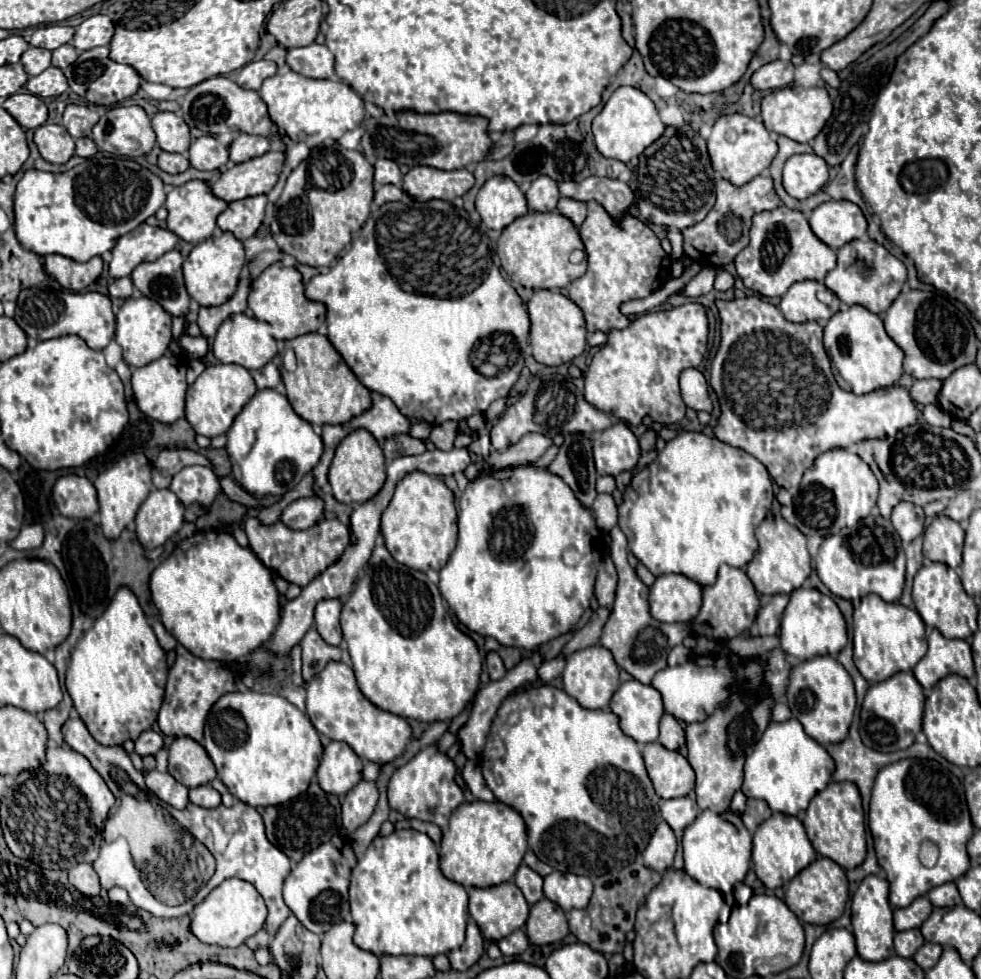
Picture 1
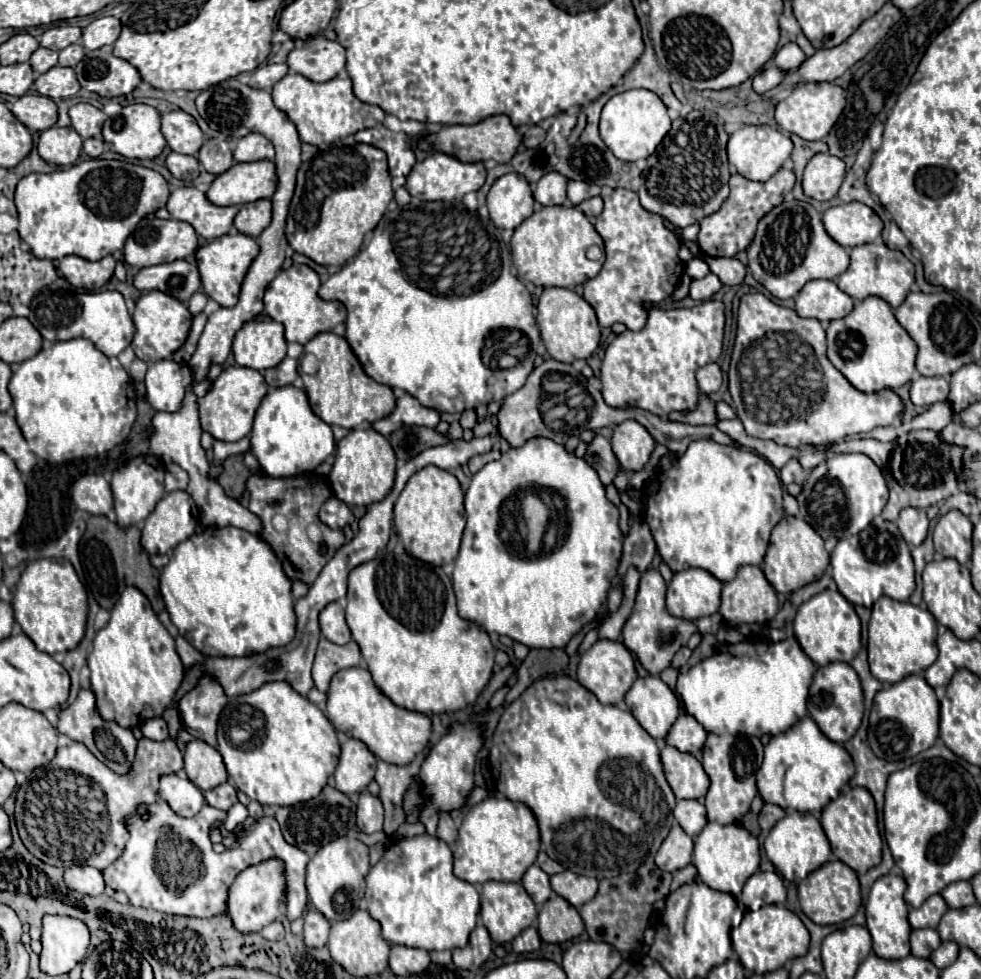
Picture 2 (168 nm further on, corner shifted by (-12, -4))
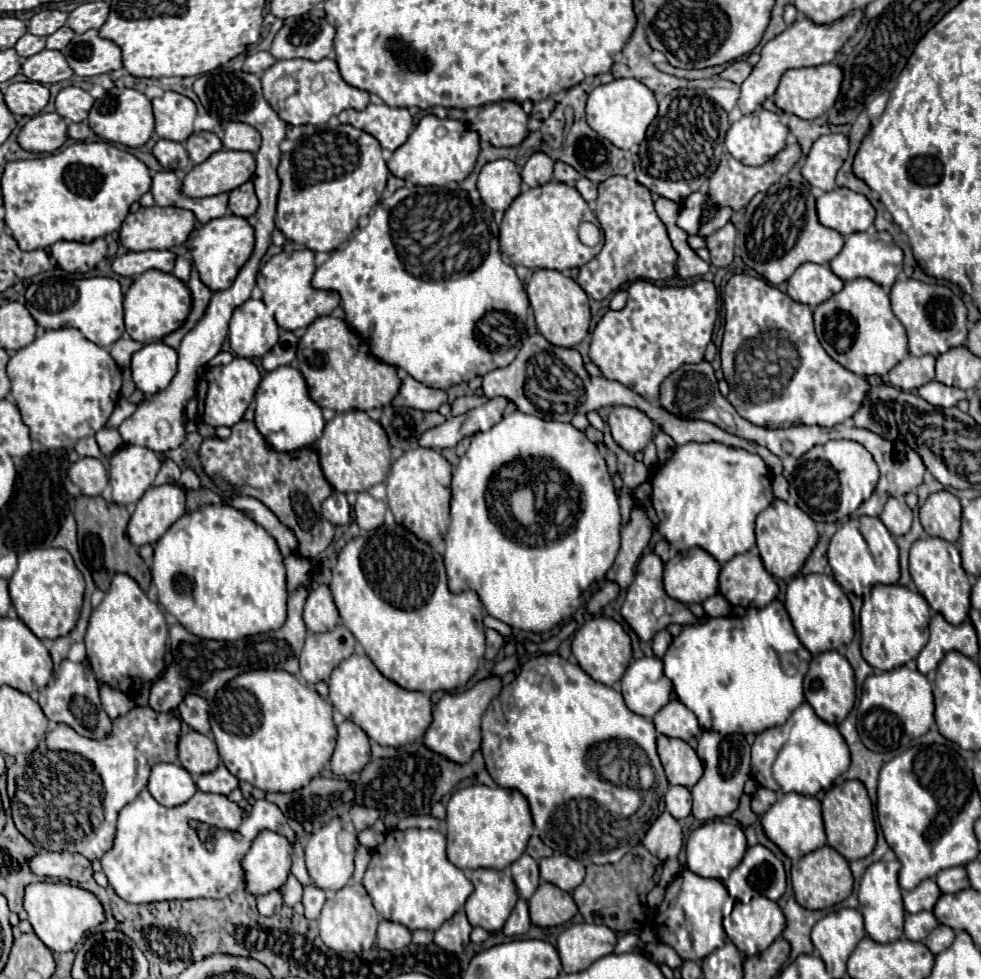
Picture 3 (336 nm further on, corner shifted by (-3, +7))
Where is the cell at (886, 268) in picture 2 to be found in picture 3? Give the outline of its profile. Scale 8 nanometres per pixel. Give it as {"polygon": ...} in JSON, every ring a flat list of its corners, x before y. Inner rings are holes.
{"polygon":[[854,232,846,238,840,254,830,262,830,270,844,282,856,278,868,278,884,288,890,288,902,270,902,250,888,232,874,232,874,234]]}

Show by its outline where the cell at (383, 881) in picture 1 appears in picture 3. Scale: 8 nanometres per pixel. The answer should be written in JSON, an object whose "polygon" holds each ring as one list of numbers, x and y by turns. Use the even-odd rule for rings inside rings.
{"polygon":[[394,830,372,850,372,860,362,878,382,920,404,924,408,930,434,932,450,920,472,894,472,882,446,858,446,838,440,830]]}

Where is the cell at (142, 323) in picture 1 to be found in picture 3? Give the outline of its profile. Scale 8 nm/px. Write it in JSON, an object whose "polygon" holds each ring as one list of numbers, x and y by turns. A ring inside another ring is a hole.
{"polygon":[[148,270,142,276,138,276,130,290,124,296,124,320,126,320,126,332,132,340,148,344,162,340,170,332,178,330,192,306,190,290,184,282,180,282,174,274,166,274,160,270]]}

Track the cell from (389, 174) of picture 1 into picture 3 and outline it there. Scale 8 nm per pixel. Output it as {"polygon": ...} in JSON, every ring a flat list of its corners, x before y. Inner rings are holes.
{"polygon":[[368,104,364,110,344,110,338,114,342,124,352,124,372,134,384,150,394,152,412,132,412,116,406,108,390,108,386,104]]}

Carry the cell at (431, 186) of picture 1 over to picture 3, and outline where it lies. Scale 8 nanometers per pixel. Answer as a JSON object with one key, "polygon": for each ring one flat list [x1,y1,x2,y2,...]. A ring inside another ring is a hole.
{"polygon":[[424,116,408,140,392,152,388,168,396,178,402,178,414,186,444,186,446,182,462,182,474,170,478,152,478,134,468,130,464,122]]}

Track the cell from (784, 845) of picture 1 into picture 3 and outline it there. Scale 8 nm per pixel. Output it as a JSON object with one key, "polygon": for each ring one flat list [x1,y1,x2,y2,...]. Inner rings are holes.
{"polygon":[[794,792,780,796,778,802,764,816,760,816,760,824,764,828,764,834,792,862,796,862,800,856,806,856,808,852,814,852,816,848,822,848,826,844,820,802,816,798,810,798,810,796,800,796,800,794,794,794]]}

